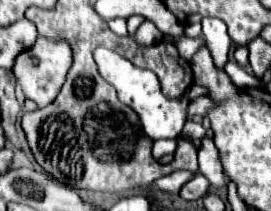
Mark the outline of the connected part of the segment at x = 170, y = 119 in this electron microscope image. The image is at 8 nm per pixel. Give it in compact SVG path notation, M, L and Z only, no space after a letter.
M106 47L96 49L94 59L96 59L98 71L102 73L102 77L110 85L114 85L114 89L118 91L118 99L122 99L126 105L136 109L136 113L138 113L138 117L142 121L144 133L148 137L152 137L154 141L156 139L180 137L182 127L186 123L186 107L188 107L188 99L186 97L180 97L180 99L164 97L162 91L160 91L158 79L156 79L156 75L152 71L132 65L128 59L124 59L120 53L116 53L112 49L106 49Z

